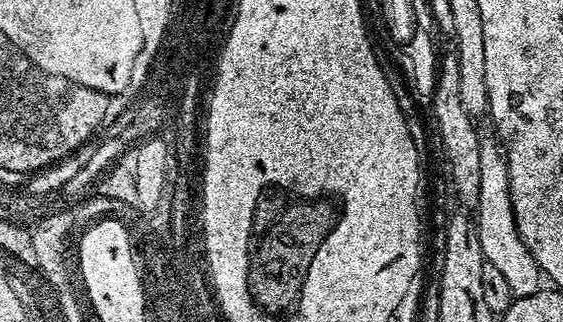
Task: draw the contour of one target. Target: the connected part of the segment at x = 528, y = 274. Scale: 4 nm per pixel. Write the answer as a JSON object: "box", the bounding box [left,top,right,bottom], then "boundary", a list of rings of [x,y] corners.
{"box":[476,139,544,297],"boundary":[[[483,139],[480,146],[480,198],[476,209],[476,223],[482,257],[487,264],[496,266],[496,270],[504,274],[514,297],[536,294],[543,291],[544,273],[539,268],[536,258],[532,258],[528,246],[520,238],[520,230],[516,226],[514,207],[510,197],[506,154],[493,139],[491,140]]]}

